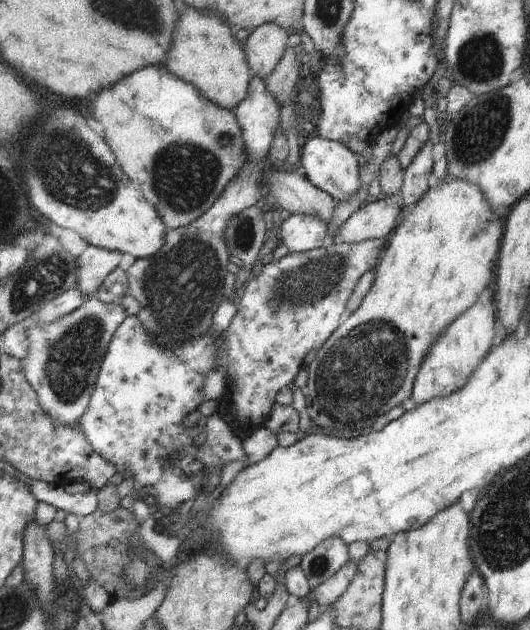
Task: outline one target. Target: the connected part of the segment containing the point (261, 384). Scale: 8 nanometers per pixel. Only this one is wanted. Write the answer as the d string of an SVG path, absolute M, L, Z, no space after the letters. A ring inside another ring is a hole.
M372 239L367 240L361 243L335 243L333 245L326 247L321 247L319 249L313 251L306 252L288 252L286 256L279 259L278 261L271 261L271 259L265 259L260 261L255 269L255 272L252 273L251 278L247 281L247 285L245 285L245 290L242 293L241 299L238 299L236 303L237 312L235 316L232 318L229 327L222 334L221 341L226 340L227 345L229 345L229 351L227 353L228 361L227 361L227 388L225 393L223 394L223 400L225 394L231 392L231 404L233 407L233 411L235 411L235 421L233 422L233 428L240 427L247 433L252 433L255 429L263 426L262 423L267 419L273 404L276 403L276 395L279 393L279 390L283 388L289 388L290 385L293 384L294 379L297 377L297 373L302 369L303 358L311 349L317 349L321 347L328 339L328 337L340 326L341 321L344 319L347 314L347 304L348 299L351 297L359 278L367 272L370 272L373 269L376 269L379 259L381 259L381 255L384 249L387 246L387 242L384 239Z

